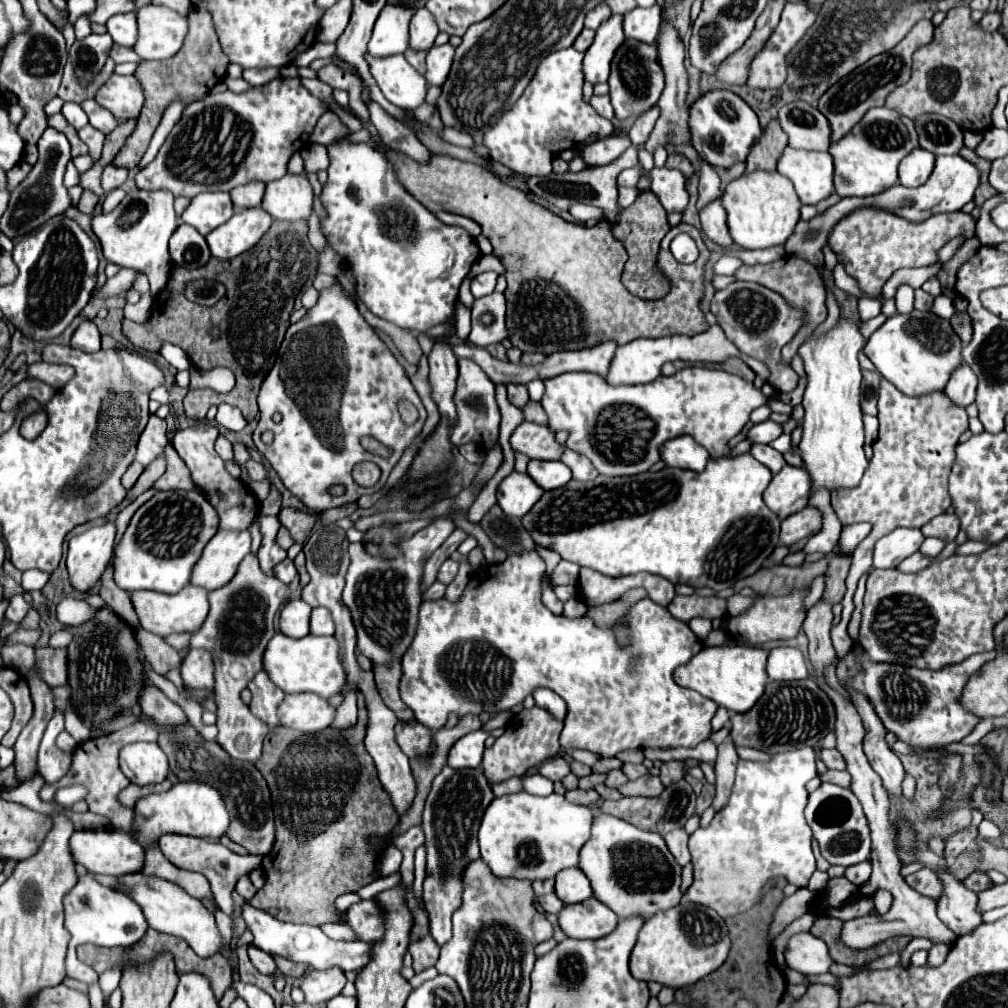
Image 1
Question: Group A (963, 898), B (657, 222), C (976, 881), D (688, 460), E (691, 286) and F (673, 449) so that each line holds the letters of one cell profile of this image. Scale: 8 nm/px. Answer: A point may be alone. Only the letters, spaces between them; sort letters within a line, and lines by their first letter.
A
B
C
D F
E

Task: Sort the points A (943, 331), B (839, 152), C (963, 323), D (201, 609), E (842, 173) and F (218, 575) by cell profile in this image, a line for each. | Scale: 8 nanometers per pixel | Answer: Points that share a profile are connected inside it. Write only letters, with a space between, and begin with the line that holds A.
A
B E
C
D
F

